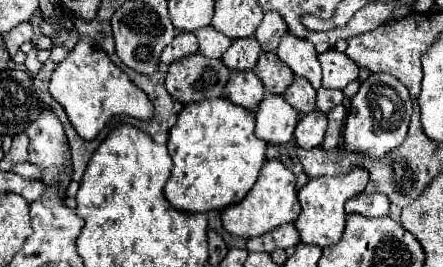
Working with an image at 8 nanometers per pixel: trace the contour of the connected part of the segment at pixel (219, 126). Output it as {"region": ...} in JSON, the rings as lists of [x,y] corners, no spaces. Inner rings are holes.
{"region":[[[226,97],[184,105],[168,137],[172,157],[172,175],[164,187],[168,203],[184,213],[206,213],[238,203],[256,183],[266,161],[266,147],[254,135],[254,113],[232,105]]]}

